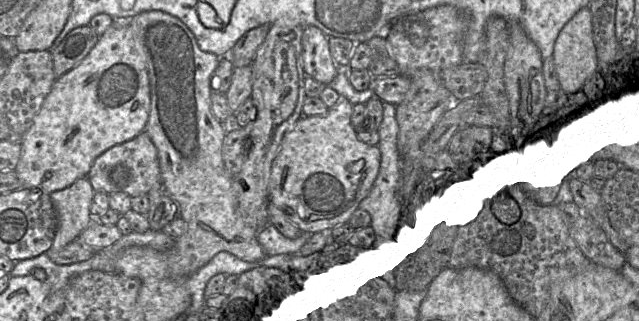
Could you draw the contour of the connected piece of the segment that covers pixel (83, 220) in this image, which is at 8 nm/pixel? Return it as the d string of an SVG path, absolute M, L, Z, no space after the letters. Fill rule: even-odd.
M84 177L67 188L49 194L58 219L53 249L63 249L75 241L88 226L91 220L90 207L94 193L90 181Z

